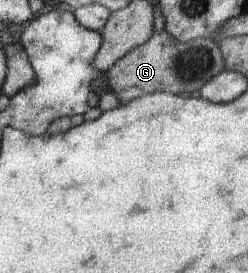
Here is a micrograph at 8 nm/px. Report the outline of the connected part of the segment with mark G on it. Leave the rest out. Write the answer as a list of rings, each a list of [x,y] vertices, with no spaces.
[[[162,30],[156,32],[152,40],[149,40],[145,45],[132,50],[130,54],[117,62],[117,65],[109,71],[109,88],[118,94],[123,105],[130,104],[138,98],[146,98],[148,94],[158,94],[158,91],[168,91],[176,95],[194,94],[201,90],[208,81],[212,81],[224,68],[224,55],[221,53],[221,47],[217,40],[199,37],[194,38],[192,42],[180,42],[168,30]]]

